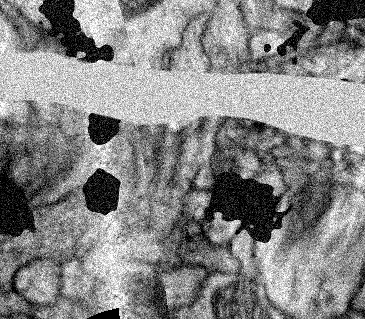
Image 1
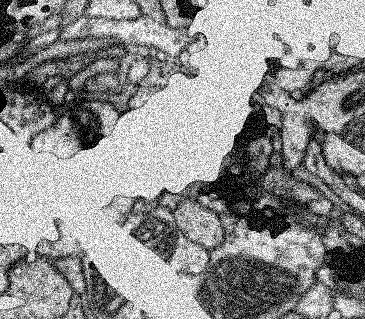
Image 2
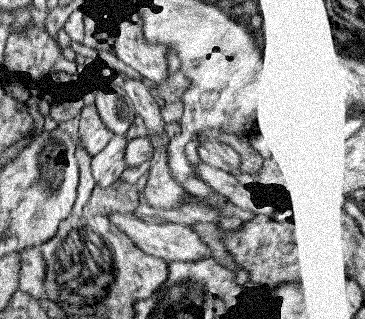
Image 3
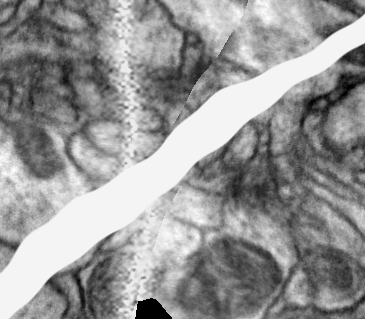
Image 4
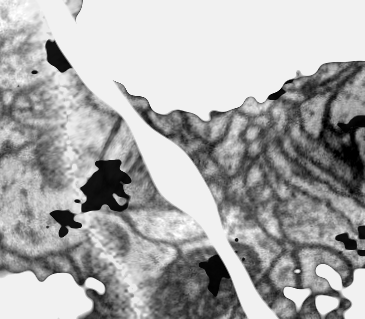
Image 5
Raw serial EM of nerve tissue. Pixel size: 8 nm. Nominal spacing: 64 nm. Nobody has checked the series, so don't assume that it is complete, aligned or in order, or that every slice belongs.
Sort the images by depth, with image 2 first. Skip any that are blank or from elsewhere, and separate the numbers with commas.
2, 4, 5, 1, 3

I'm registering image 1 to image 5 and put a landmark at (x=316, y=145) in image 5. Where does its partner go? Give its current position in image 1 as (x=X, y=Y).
(x=47, y=144)

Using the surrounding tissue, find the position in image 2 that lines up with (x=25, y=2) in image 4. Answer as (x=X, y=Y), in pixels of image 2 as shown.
(x=71, y=7)

